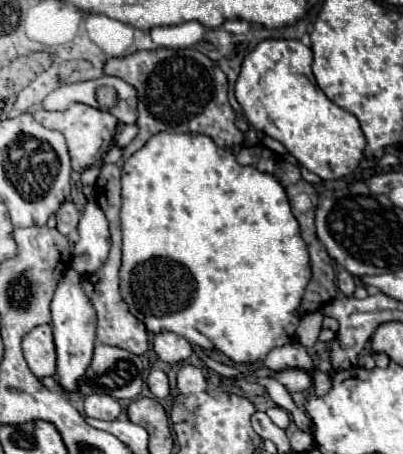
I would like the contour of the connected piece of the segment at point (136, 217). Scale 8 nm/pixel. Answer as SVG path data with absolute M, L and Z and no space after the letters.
M159 132L151 136L141 150L137 150L125 164L121 176L121 234L123 234L123 264L119 270L119 294L127 302L129 312L147 326L149 332L159 334L163 330L185 336L189 342L199 344L205 350L219 350L235 364L253 364L263 360L273 348L293 342L293 312L301 304L303 290L311 280L311 266L305 240L301 238L299 222L291 212L283 186L265 172L253 166L241 166L233 152L219 148L207 134L179 134Z

